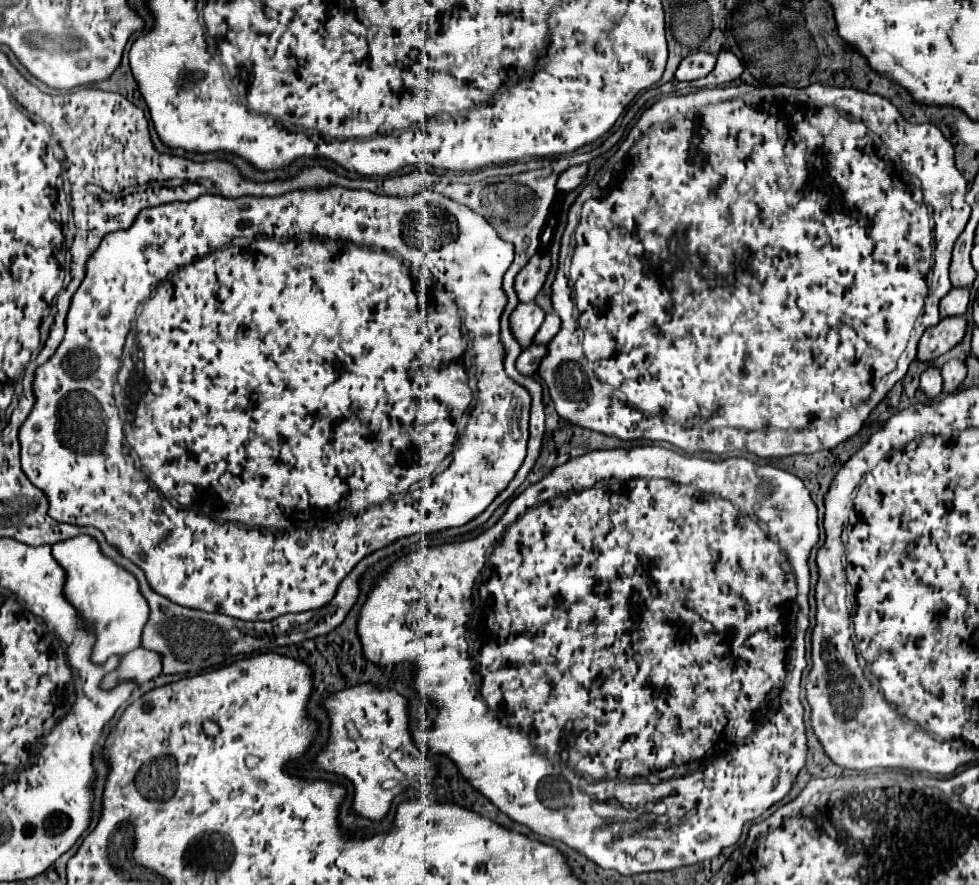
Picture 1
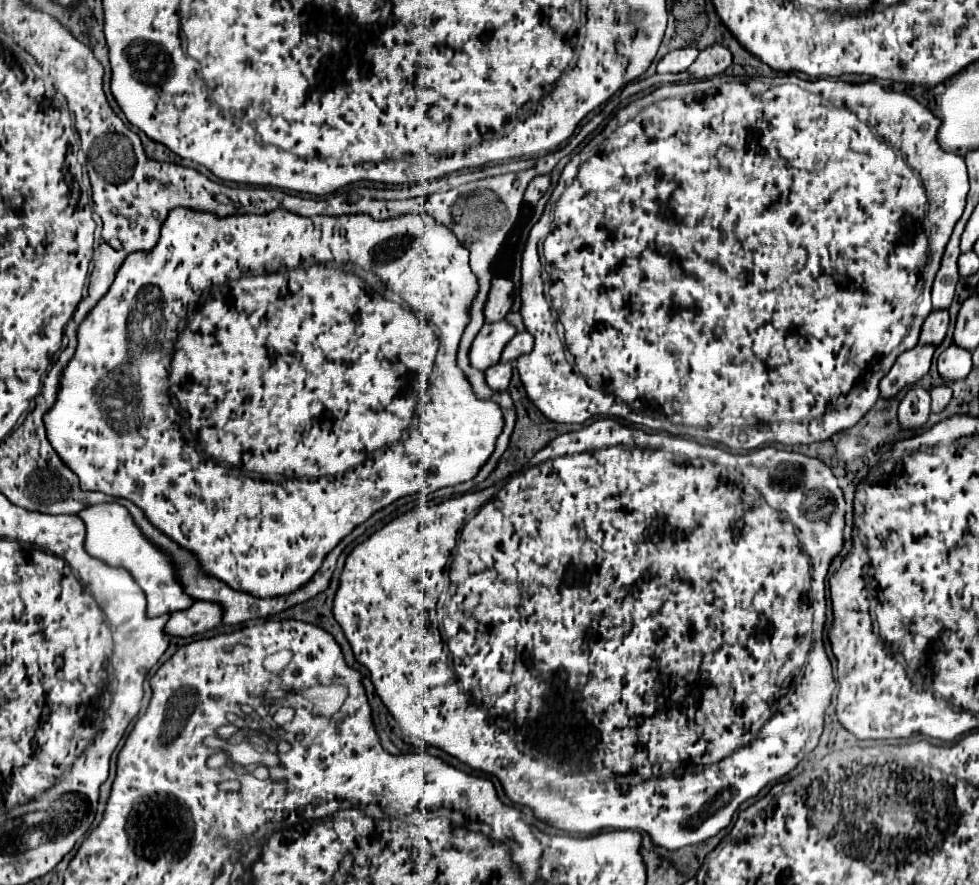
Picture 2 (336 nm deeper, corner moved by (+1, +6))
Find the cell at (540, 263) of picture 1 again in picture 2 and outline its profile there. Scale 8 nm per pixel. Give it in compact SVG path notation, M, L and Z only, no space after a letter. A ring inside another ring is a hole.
M493 278L491 280L491 294L487 296L485 306L485 322L497 322L503 320L505 314L511 308L511 294L513 294L513 282L507 278Z

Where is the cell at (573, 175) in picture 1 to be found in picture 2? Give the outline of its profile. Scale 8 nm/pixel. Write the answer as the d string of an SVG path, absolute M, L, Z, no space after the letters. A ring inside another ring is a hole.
M537 176L537 178L533 178L529 182L529 186L527 186L525 194L523 194L523 200L529 202L529 204L535 204L543 196L543 192L547 188L549 188L549 176Z

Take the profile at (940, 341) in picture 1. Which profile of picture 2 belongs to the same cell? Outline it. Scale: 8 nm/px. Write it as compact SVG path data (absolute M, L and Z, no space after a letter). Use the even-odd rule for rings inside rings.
M915 346L903 352L897 358L895 366L889 370L889 374L883 378L883 382L879 382L881 398L893 398L903 388L919 382L929 372L933 352L935 352L935 346Z

